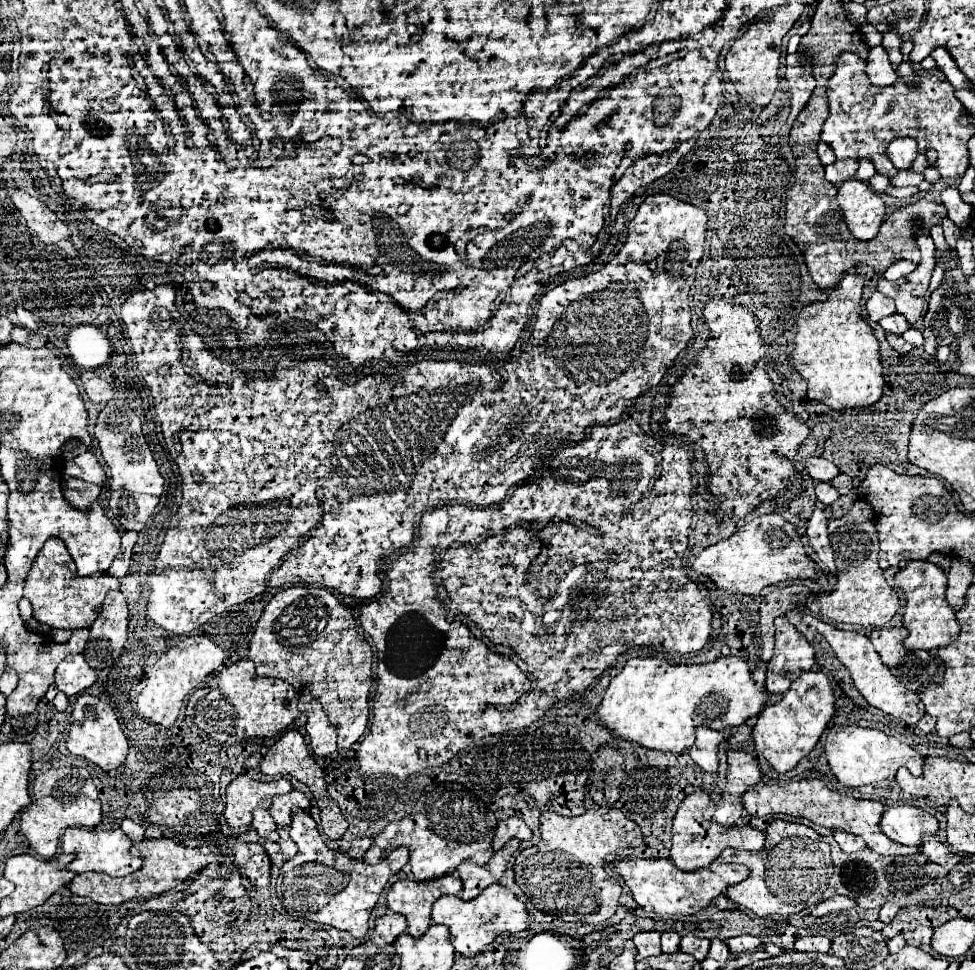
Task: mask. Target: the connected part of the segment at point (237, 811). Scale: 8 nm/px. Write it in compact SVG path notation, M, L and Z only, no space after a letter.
M237 776L229 786L227 786L227 806L225 806L225 818L229 820L231 826L239 820L247 820L249 812L249 824L251 824L251 812L255 808L269 808L271 800L279 794L291 792L293 786L289 780L281 778L275 782L259 782L251 780L249 776Z

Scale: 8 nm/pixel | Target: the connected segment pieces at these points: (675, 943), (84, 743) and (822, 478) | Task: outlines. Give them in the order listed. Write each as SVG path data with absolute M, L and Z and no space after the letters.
M663 932L661 934L661 950L663 952L677 952L681 936L677 932Z
M81 694L73 704L73 722L71 722L71 736L67 740L67 750L75 756L87 758L89 762L97 764L104 772L121 766L129 752L127 736L117 720L115 710L91 694Z
M809 458L807 468L811 478L817 482L831 482L839 474L839 468L825 458Z

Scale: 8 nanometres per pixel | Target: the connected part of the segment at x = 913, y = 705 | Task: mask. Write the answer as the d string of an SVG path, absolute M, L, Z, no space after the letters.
M807 610L803 612L803 620L805 624L809 624L811 628L815 628L819 634L825 636L825 640L829 642L829 646L833 648L837 660L847 668L847 672L851 674L857 690L861 692L861 696L875 708L879 708L885 714L893 714L899 720L905 720L907 724L915 726L923 716L925 716L925 706L919 700L919 696L911 690L907 690L893 674L891 670L881 662L879 654L875 652L871 640L859 632L847 632L847 630L839 630L833 624L827 624L815 616L811 616Z

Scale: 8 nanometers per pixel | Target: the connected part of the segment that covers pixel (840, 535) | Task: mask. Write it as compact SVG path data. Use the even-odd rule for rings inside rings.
M869 518L863 522L853 522L839 528L833 534L833 556L837 564L837 590L820 596L810 594L806 607L813 614L821 618L829 618L833 622L877 626L877 628L885 626L899 610L899 596L887 584L883 570L877 562L877 554L879 554L879 536L875 530L875 520Z

